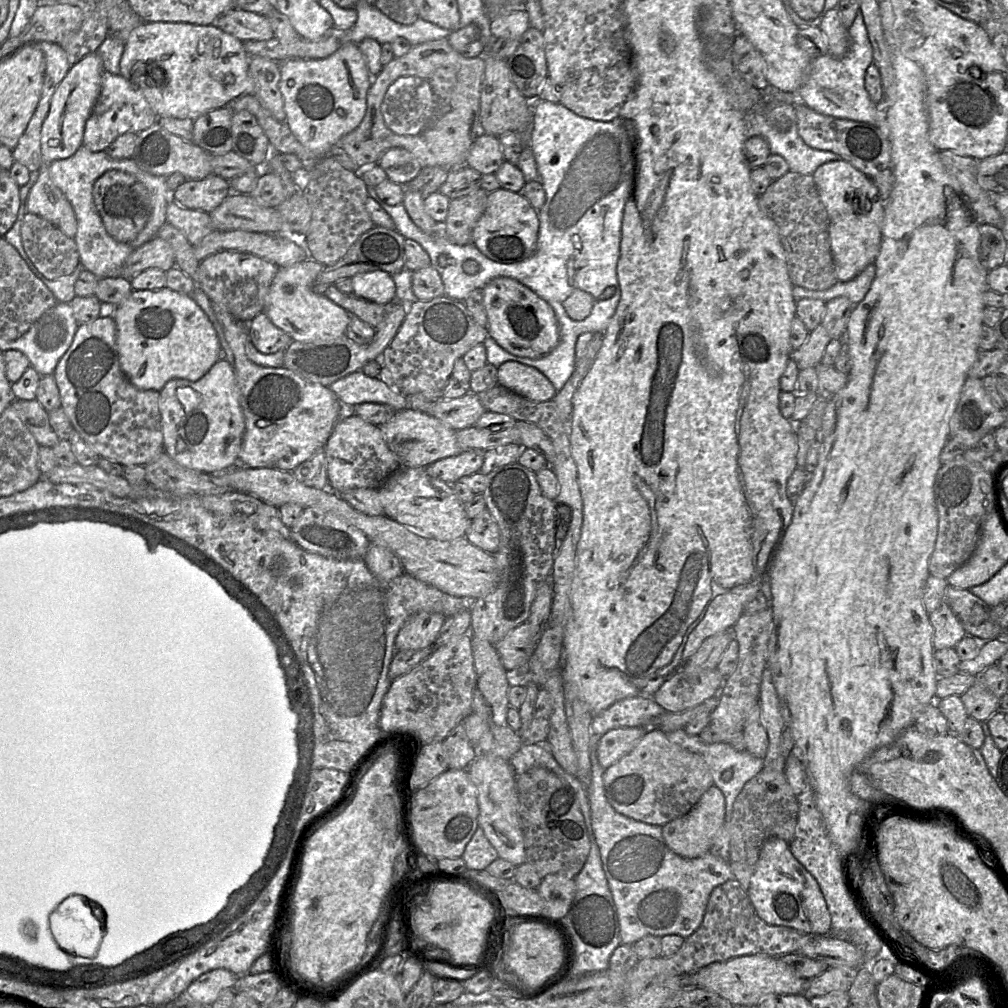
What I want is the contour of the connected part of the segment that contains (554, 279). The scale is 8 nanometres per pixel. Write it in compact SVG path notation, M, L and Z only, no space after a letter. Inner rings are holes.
M536 100L533 104L530 148L546 201L538 211L537 248L528 259L512 264L499 263L489 259L473 244L453 244L447 238L445 222L436 222L433 231L425 233L412 221L403 204L386 204L372 186L367 187L367 192L391 216L395 230L404 238L419 243L428 253L431 266L441 276L444 292L449 298L465 301L473 290L484 288L494 278L509 277L530 288L552 307L559 325L560 340L549 354L536 359L515 356L489 335L484 345L488 363L498 368L505 362L516 361L534 367L550 380L558 392L576 367L578 337L586 332L604 331L621 299L616 267L620 256L624 207L631 195L636 173L636 128L629 119L599 121L584 118L561 103ZM468 260L478 263L476 274L464 272L463 264ZM575 290L582 290L593 297L591 313L581 321L571 319L564 306Z

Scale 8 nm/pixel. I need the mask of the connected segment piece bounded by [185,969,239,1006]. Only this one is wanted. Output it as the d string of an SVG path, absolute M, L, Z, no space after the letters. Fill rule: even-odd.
M226 969L206 972L189 985L185 995L196 1003L211 1006L222 990L235 987L238 977Z

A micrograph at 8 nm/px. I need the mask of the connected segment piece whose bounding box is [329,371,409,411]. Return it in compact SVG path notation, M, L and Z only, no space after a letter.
M362 371L353 372L332 383L329 388L341 403L353 408L362 403L387 404L396 411L408 406L407 397L391 388L381 378L371 378Z

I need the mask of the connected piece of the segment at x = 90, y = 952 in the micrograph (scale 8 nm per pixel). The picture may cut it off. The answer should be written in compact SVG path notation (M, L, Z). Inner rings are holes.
M84 895L64 899L52 912L50 929L60 949L72 957L93 958L107 933L107 912L96 900Z

